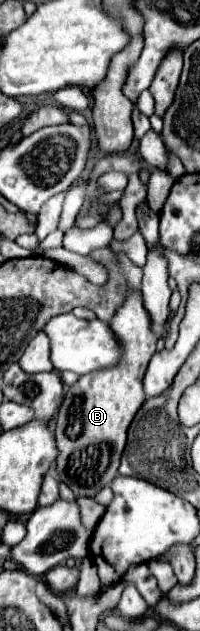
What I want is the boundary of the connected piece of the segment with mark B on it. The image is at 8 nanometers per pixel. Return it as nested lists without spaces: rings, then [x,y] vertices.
[[[132,290],[110,322],[120,342],[124,342],[124,362],[112,370],[84,374],[68,388],[56,416],[56,444],[60,456],[56,472],[60,480],[76,494],[94,498],[118,476],[120,458],[126,446],[126,432],[140,406],[146,402],[142,378],[156,352],[156,336],[150,330],[150,318],[142,306],[142,294]]]

